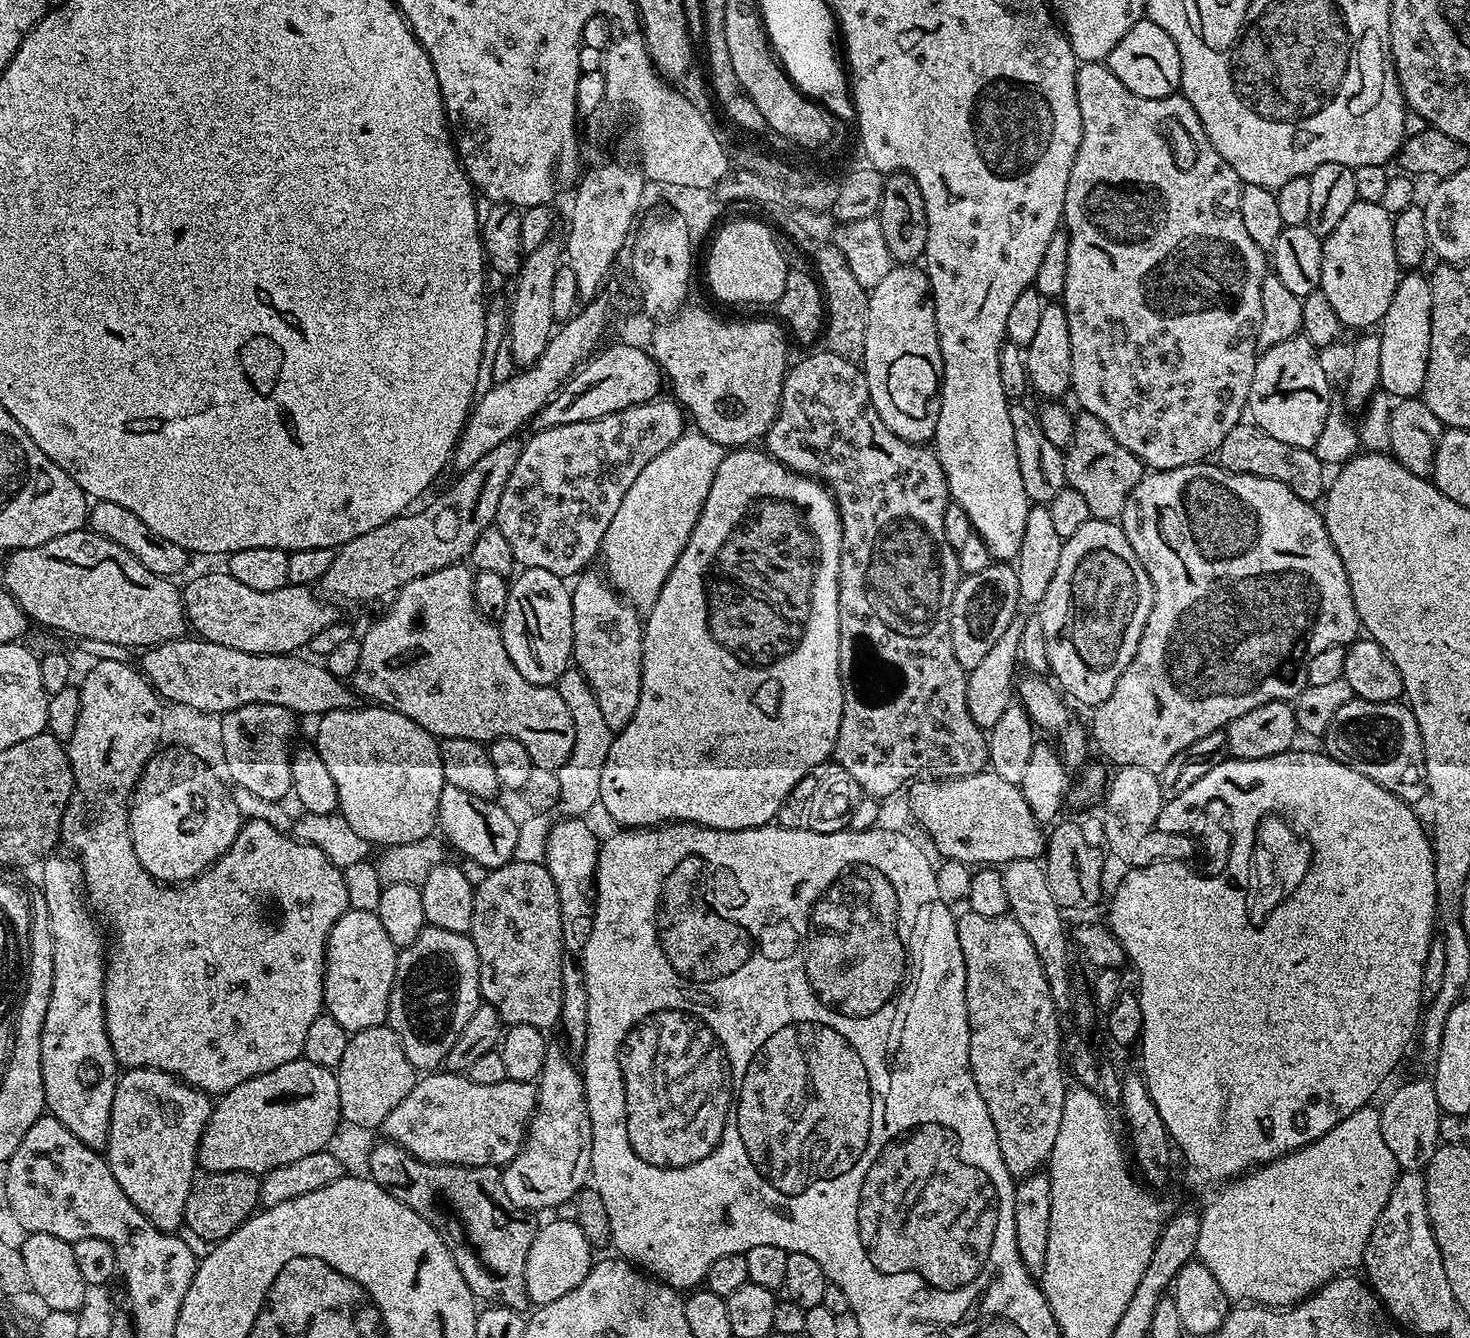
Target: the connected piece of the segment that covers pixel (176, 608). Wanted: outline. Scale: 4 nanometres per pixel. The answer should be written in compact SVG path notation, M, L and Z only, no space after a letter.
M81 530L79 532L71 532L70 534L62 534L42 546L17 548L9 556L12 557L9 558L8 565L4 568L3 587L8 589L8 592L15 597L16 601L20 603L21 608L24 609L25 613L33 621L38 620L48 628L57 628L60 632L69 632L72 636L85 636L86 639L97 640L100 644L121 644L124 648L136 647L140 648L139 650L147 650L153 644L165 644L167 640L178 640L185 635L186 611L181 589L179 587L176 589L170 581L163 580L165 578L163 575L148 570L135 554L128 552L118 542L108 540L105 536L97 535L92 530Z

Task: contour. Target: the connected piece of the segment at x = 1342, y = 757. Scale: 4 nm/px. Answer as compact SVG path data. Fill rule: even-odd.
M1353 698L1352 700L1346 702L1336 714L1334 718L1331 718L1329 728L1326 729L1322 737L1323 751L1332 760L1337 760L1342 762L1346 766L1350 766L1354 770L1358 770L1358 774L1366 774L1366 778L1370 778L1374 782L1378 782L1378 786L1382 786L1384 791L1394 794L1398 799L1404 801L1406 804L1411 804L1413 806L1419 805L1418 802L1422 801L1428 795L1428 782L1424 775L1426 770L1426 754L1424 753L1424 747L1422 746L1422 734L1418 730L1418 722L1414 718L1411 708L1405 706L1400 702L1393 702L1391 704L1383 704L1382 702L1366 702L1365 700L1358 700Z

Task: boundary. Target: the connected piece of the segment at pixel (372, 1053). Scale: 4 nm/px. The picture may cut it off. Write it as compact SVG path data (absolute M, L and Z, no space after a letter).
M388 1027L361 1028L351 1033L346 1058L342 1058L338 1069L342 1116L347 1123L379 1129L390 1110L410 1095L417 1082L418 1070L406 1054L401 1033Z

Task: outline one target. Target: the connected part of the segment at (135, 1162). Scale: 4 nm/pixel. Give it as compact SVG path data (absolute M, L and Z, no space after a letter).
M128 1068L127 1071L119 1077L116 1086L116 1101L112 1107L112 1131L110 1133L111 1139L116 1140L116 1144L120 1147L120 1156L124 1160L111 1161L112 1171L115 1172L116 1177L120 1179L121 1184L124 1185L125 1192L135 1200L138 1207L148 1215L149 1220L156 1225L157 1228L165 1230L176 1230L180 1223L183 1222L184 1216L186 1220L186 1213L190 1208L190 1201L194 1191L194 1175L192 1171L198 1168L198 1153L200 1151L200 1140L204 1134L204 1129L208 1127L214 1109L213 1101L209 1093L203 1092L198 1088L193 1088L191 1084L185 1083L183 1080L177 1078L171 1072L163 1072L160 1068Z

